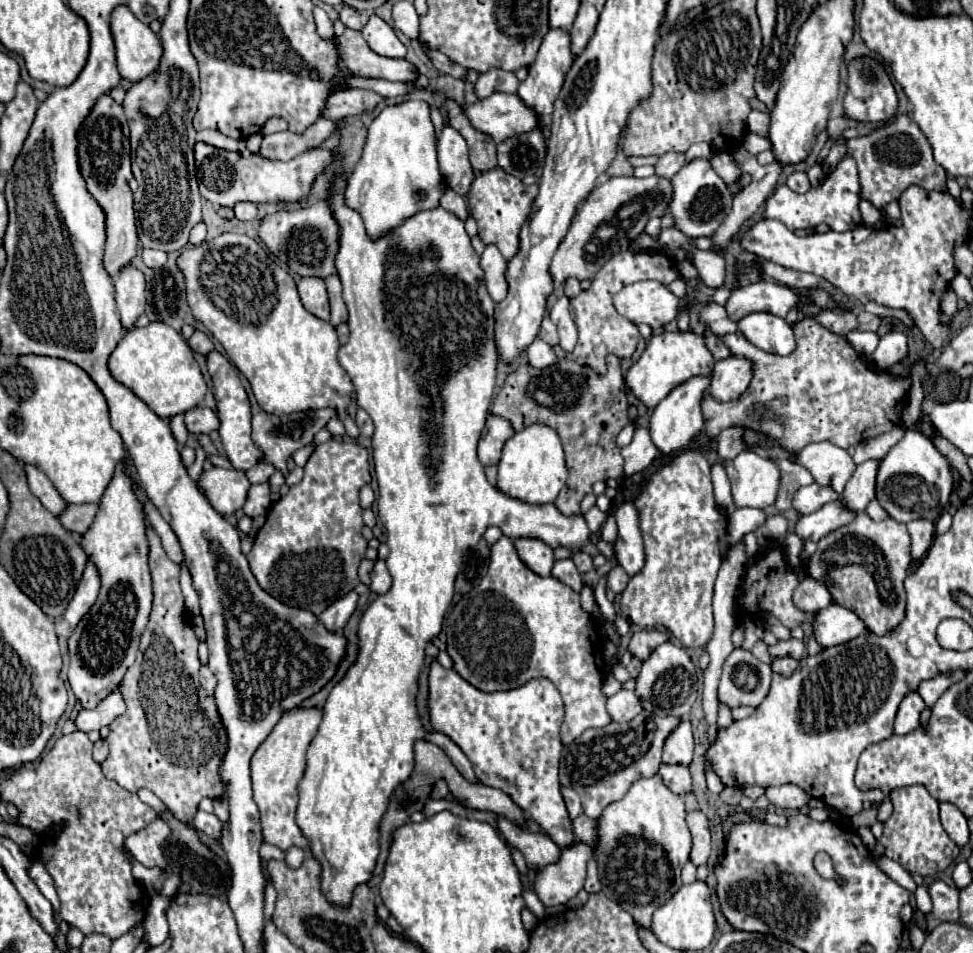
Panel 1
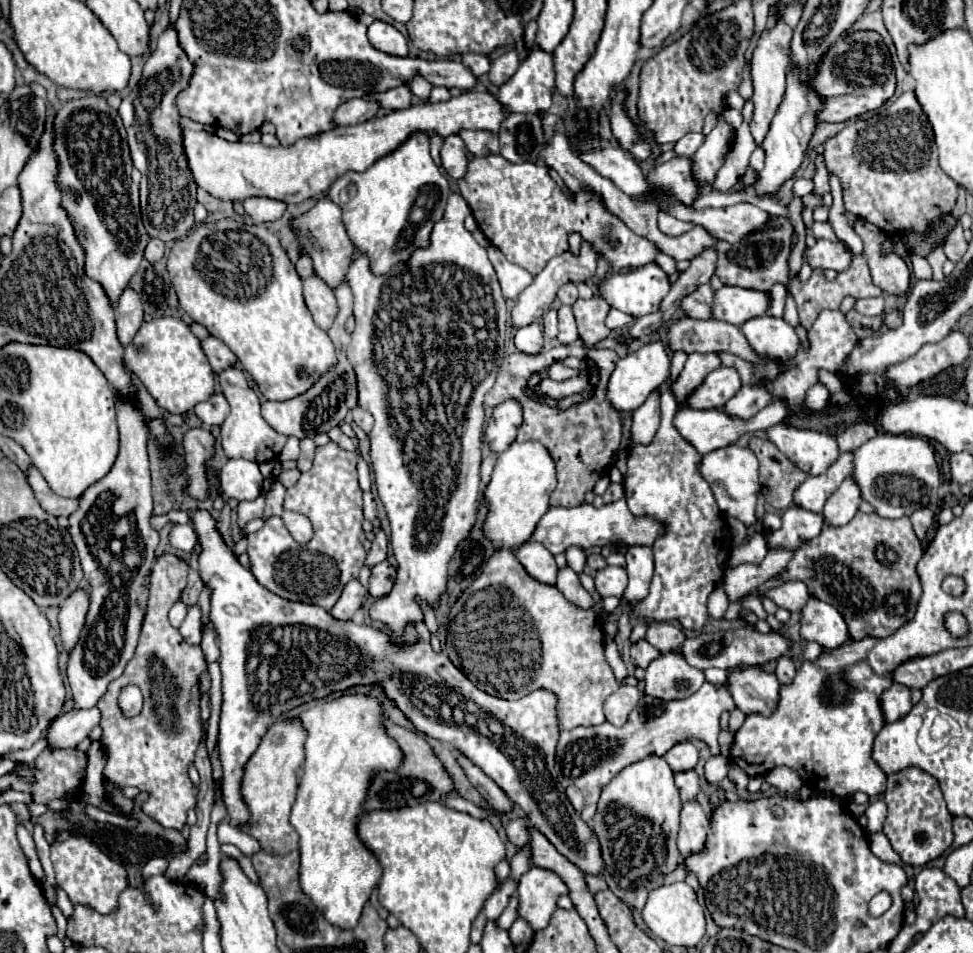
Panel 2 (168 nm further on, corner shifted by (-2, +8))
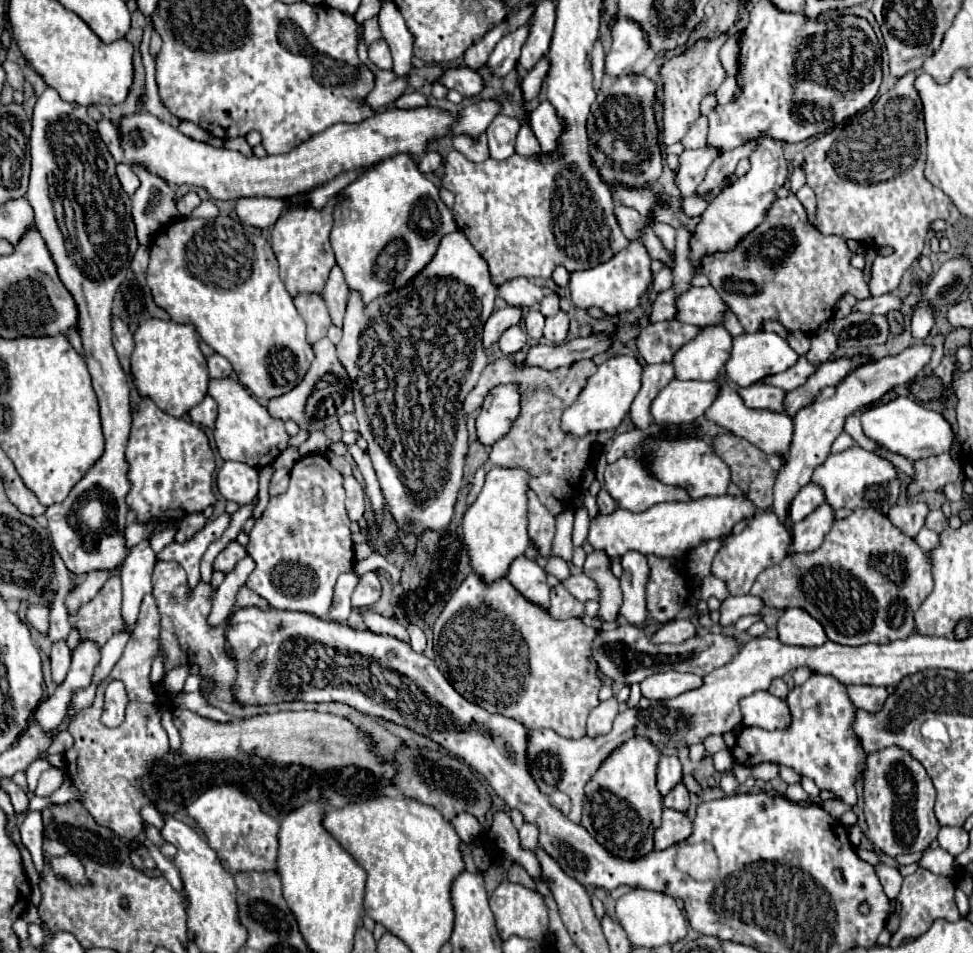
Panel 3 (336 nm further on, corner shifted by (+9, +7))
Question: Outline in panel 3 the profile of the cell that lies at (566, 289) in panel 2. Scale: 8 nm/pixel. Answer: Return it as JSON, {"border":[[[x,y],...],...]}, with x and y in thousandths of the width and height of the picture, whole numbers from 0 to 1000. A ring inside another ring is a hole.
{"border":[[[566,307],[562,310],[556,318],[554,318],[554,326],[564,333],[564,331],[570,331],[575,326],[575,310],[572,307]]]}

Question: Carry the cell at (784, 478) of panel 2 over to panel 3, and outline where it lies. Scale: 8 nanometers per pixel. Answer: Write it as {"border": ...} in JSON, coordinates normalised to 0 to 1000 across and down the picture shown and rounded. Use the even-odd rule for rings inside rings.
{"border":[[[739,456],[735,459],[733,467],[735,467],[737,477],[751,490],[751,505],[776,528],[778,534],[784,534],[784,536],[792,534],[794,532],[794,509],[807,484],[801,482],[801,477],[788,477],[780,473],[768,461],[760,461],[757,456]]]}

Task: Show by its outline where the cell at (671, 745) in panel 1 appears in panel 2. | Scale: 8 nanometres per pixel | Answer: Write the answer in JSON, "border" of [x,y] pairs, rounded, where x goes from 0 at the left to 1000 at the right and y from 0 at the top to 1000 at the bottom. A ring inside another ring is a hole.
{"border":[[[699,779],[682,791],[682,797],[689,802],[691,810],[705,810],[715,804],[717,787],[711,783],[711,779]]]}

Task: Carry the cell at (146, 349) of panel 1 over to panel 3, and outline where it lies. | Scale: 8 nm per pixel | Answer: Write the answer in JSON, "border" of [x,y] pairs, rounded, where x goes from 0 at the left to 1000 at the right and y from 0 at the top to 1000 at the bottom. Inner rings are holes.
{"border":[[[151,335],[139,347],[139,366],[135,373],[135,396],[143,414],[153,417],[165,431],[188,438],[213,414],[213,379],[205,366],[200,343],[180,337]]]}

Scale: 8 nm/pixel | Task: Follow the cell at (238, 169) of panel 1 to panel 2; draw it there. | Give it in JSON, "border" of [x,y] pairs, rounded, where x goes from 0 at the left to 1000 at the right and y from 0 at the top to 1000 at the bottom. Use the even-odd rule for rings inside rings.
{"border":[[[477,97],[458,107],[436,107],[417,115],[403,115],[397,122],[382,124],[372,130],[345,132],[339,139],[308,145],[296,155],[232,149],[218,139],[201,139],[191,134],[187,136],[187,151],[199,191],[220,208],[249,212],[257,206],[273,206],[298,214],[329,206],[358,178],[372,180],[380,176],[388,166],[401,162],[401,157],[407,157],[425,139],[434,139],[440,145],[446,141],[458,145],[471,141],[473,136],[512,139],[518,124],[520,118],[510,101],[497,97]]]}

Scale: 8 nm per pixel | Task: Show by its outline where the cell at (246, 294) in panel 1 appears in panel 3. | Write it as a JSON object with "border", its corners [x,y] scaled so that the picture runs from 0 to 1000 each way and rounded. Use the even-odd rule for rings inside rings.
{"border":[[[237,228],[186,230],[184,234],[176,234],[172,242],[165,242],[155,255],[151,299],[155,301],[159,318],[168,322],[178,337],[198,341],[205,354],[239,383],[248,404],[264,419],[281,419],[299,410],[309,402],[324,377],[322,364],[316,358],[313,337],[287,293],[287,276],[276,253],[252,242],[250,236]]]}

